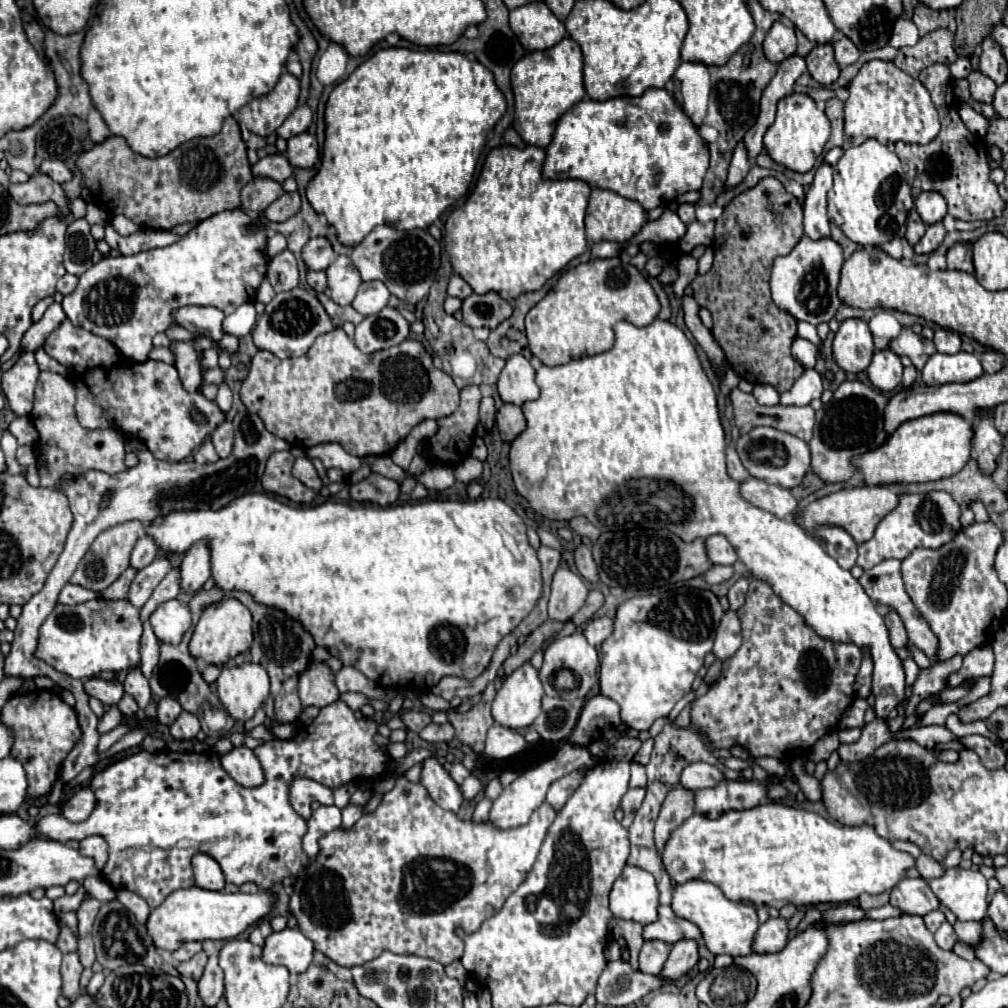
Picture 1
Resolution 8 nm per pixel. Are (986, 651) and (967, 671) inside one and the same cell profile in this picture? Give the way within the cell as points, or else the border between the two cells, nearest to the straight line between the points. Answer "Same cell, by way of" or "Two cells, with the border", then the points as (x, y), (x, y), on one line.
Same cell, by way of (973, 662)

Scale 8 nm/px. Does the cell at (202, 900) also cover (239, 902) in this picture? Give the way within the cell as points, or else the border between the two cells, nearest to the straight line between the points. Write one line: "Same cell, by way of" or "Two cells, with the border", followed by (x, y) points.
Same cell, by way of (220, 901)

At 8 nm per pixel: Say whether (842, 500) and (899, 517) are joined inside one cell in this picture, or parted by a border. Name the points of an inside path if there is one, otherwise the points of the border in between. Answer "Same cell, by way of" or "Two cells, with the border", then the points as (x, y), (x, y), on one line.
Two cells, with the border (858, 546), (861, 543), (866, 543), (873, 537), (877, 523), (887, 513), (895, 509), (899, 495), (902, 492)

